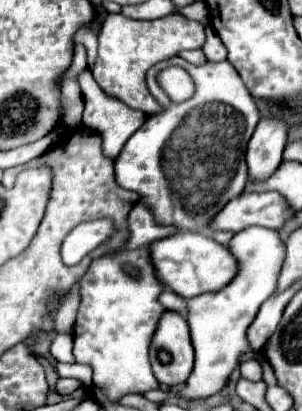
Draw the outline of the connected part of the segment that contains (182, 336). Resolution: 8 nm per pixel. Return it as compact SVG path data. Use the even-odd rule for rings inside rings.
M165 311L153 335L149 357L155 379L161 385L173 387L187 381L193 369L195 351L191 345L189 325L183 315L175 311Z

